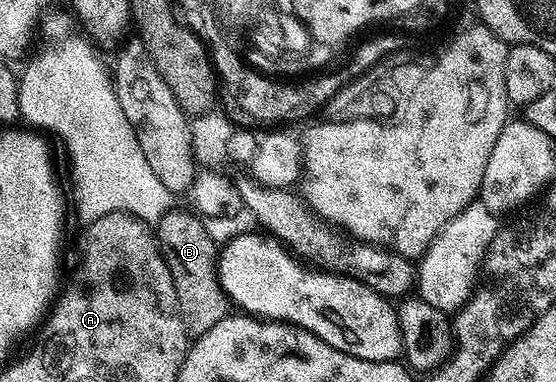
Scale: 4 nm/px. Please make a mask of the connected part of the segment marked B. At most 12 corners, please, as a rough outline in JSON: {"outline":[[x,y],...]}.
{"outline":[[173,206],[155,235],[198,336],[226,317],[218,245],[194,211]]}

